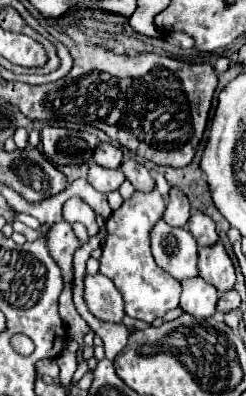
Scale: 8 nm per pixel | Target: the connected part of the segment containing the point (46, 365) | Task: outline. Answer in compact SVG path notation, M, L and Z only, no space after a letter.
M55 359L42 360L36 364L36 372L39 375L47 375L53 380L59 377L59 367Z

